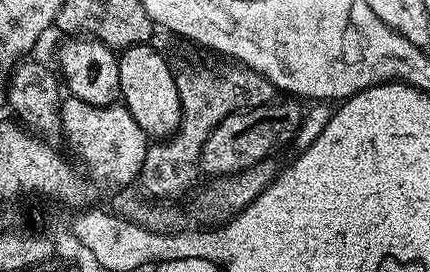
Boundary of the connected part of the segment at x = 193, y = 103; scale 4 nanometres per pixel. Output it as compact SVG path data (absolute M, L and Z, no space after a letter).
M224 65L228 66L184 66L175 71L180 123L167 138L153 141L148 147L138 179L139 185L144 185L145 195L153 194L148 196L156 200L168 200L164 198L182 193L198 175L202 148L210 132L214 132L214 128L218 128L226 116L264 106L277 97L276 87L266 80L266 76L254 72L248 66Z

